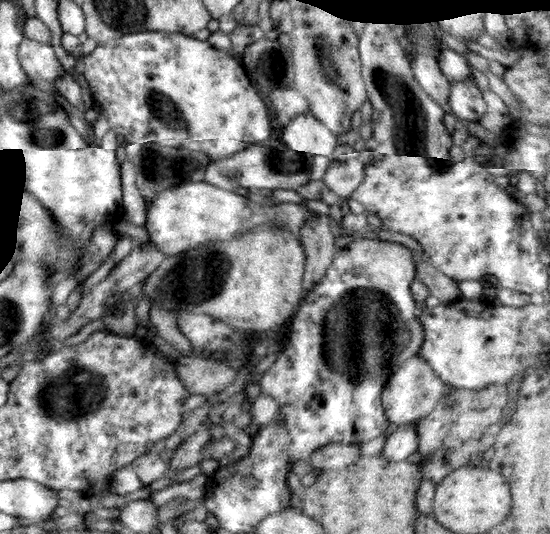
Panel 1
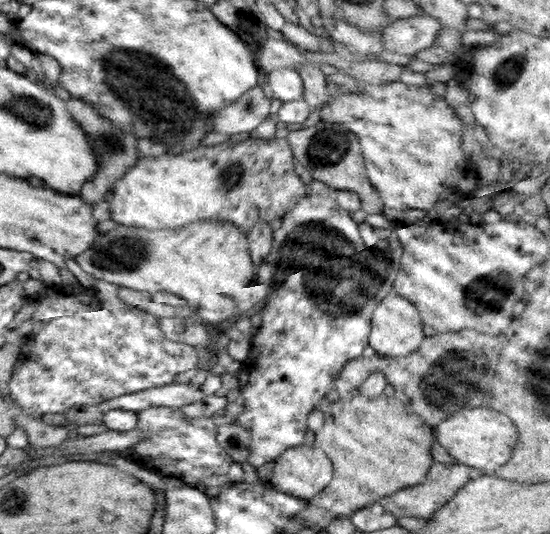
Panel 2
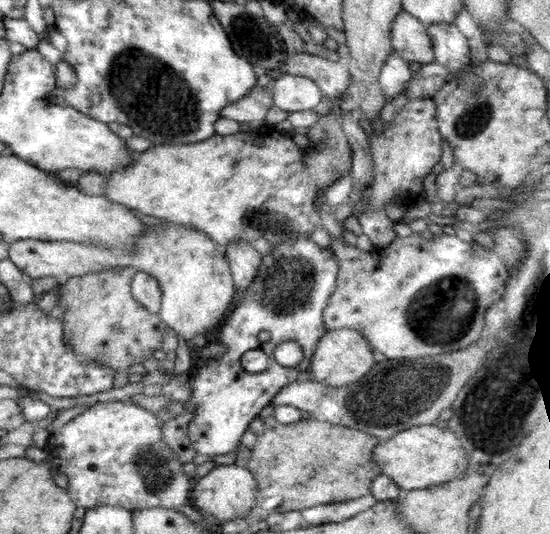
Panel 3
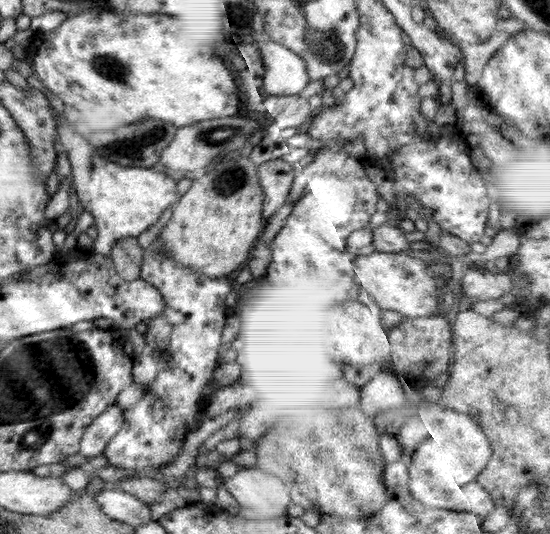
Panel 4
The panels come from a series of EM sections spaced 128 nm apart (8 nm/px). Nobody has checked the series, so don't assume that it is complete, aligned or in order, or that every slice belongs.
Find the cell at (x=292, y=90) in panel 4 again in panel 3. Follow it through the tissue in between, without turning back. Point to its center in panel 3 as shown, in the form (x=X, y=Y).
(x=291, y=94)

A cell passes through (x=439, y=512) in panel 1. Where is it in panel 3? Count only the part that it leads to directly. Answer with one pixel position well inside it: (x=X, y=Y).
(x=424, y=457)

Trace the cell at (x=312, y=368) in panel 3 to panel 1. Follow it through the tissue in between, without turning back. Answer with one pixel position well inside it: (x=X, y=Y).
(x=412, y=394)

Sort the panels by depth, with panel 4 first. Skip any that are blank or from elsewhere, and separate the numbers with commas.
4, 1, 2, 3

